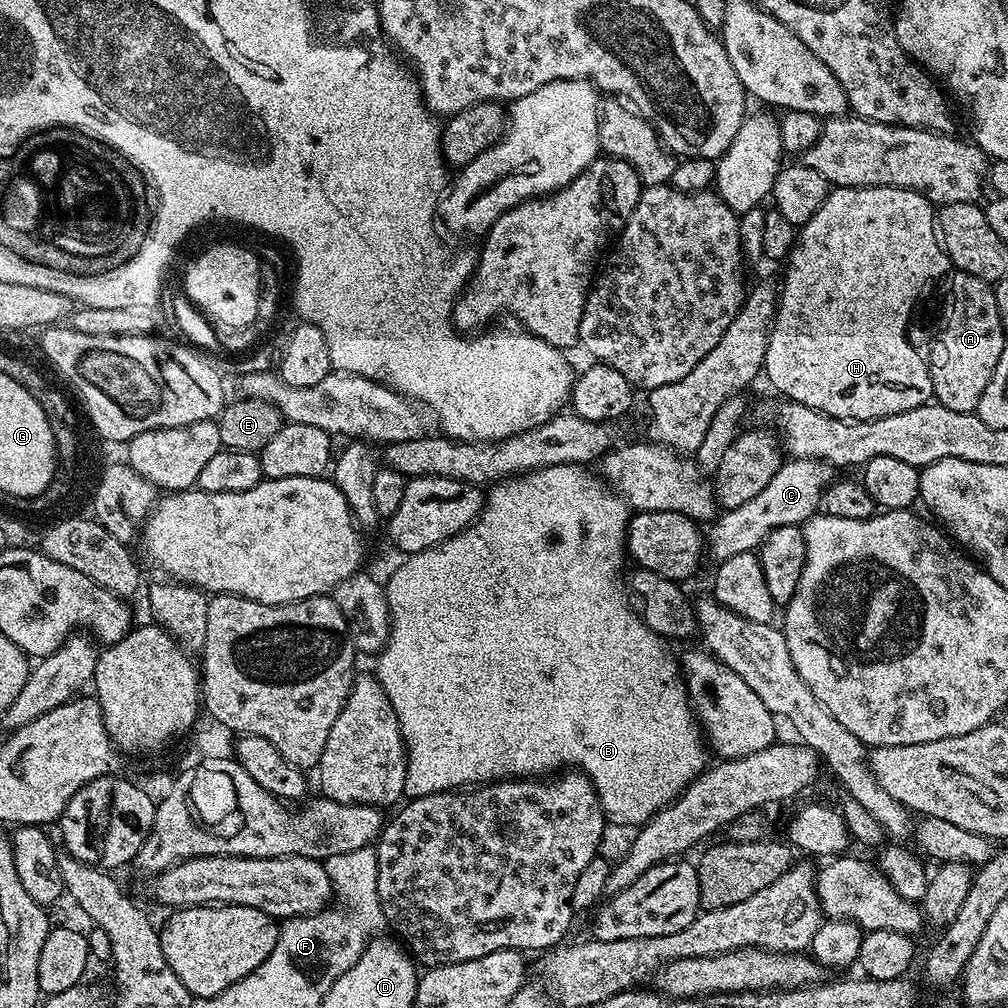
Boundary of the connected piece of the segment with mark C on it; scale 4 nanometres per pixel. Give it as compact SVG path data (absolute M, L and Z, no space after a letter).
M789 459L778 474L766 482L766 490L754 494L750 502L742 502L742 506L719 513L718 519L711 525L713 528L706 532L706 544L711 555L713 552L717 561L734 558L734 554L759 549L764 539L777 528L800 526L811 520L821 511L822 501L834 480L832 471L833 465L821 459Z

